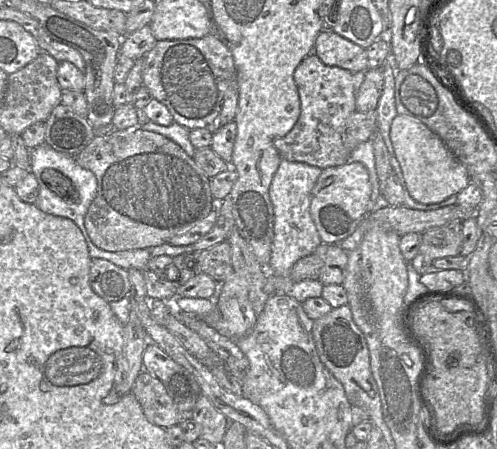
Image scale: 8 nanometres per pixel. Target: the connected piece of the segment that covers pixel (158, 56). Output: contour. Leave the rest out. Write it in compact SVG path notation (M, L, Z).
M214 34L203 38L159 40L143 58L143 85L151 98L163 103L174 122L188 130L207 129L211 133L234 121L239 101L239 87L230 49Z

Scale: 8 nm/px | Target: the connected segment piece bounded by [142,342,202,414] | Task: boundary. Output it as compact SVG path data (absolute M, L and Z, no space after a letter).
M149 342L142 356L143 370L158 378L178 408L191 414L202 395L194 375L175 362L157 344Z

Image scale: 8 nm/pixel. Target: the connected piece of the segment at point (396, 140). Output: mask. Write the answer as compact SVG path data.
M396 115L390 127L390 139L410 195L419 203L434 204L457 195L470 183L465 166L444 142L421 121Z

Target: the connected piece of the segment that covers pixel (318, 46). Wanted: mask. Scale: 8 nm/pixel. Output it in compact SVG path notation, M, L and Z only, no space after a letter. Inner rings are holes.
M323 29L318 34L313 53L327 66L339 67L351 73L368 70L367 50L332 29Z

